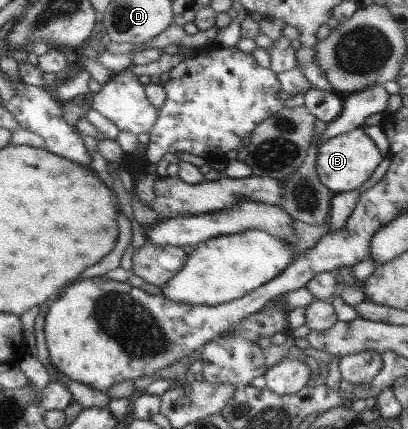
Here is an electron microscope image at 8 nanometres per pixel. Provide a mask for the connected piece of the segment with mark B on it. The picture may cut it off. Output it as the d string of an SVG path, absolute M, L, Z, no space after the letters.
M359 127L334 138L328 138L318 146L316 157L316 174L319 181L329 188L333 194L348 190L358 190L382 161L385 154L376 146L376 143Z

